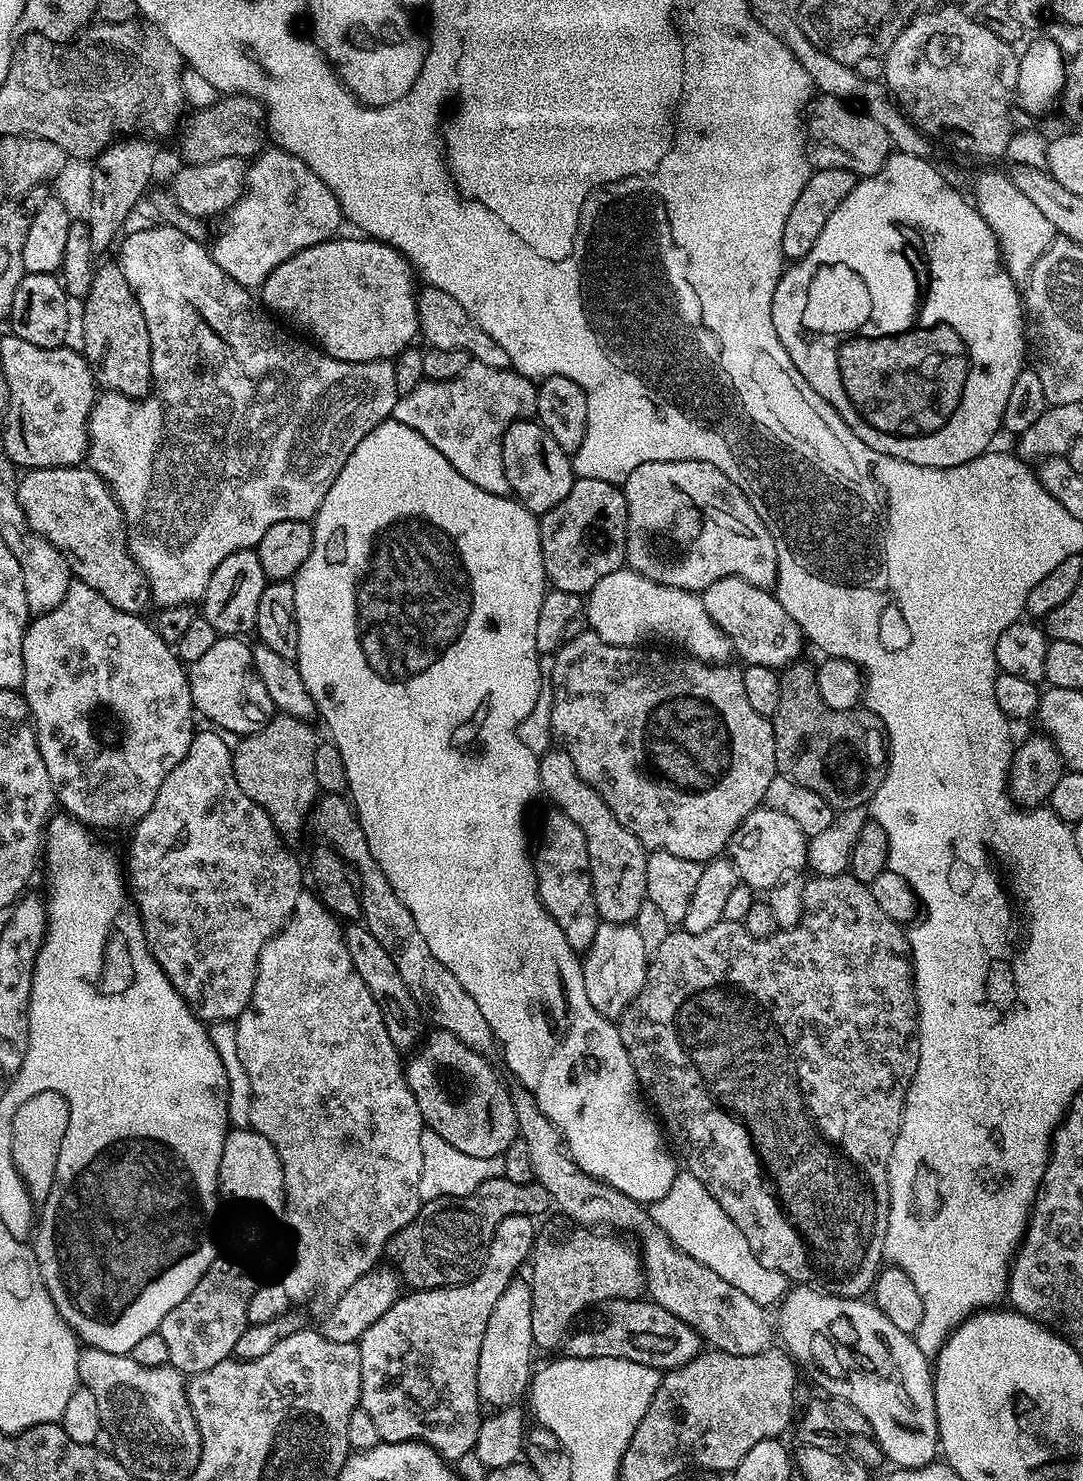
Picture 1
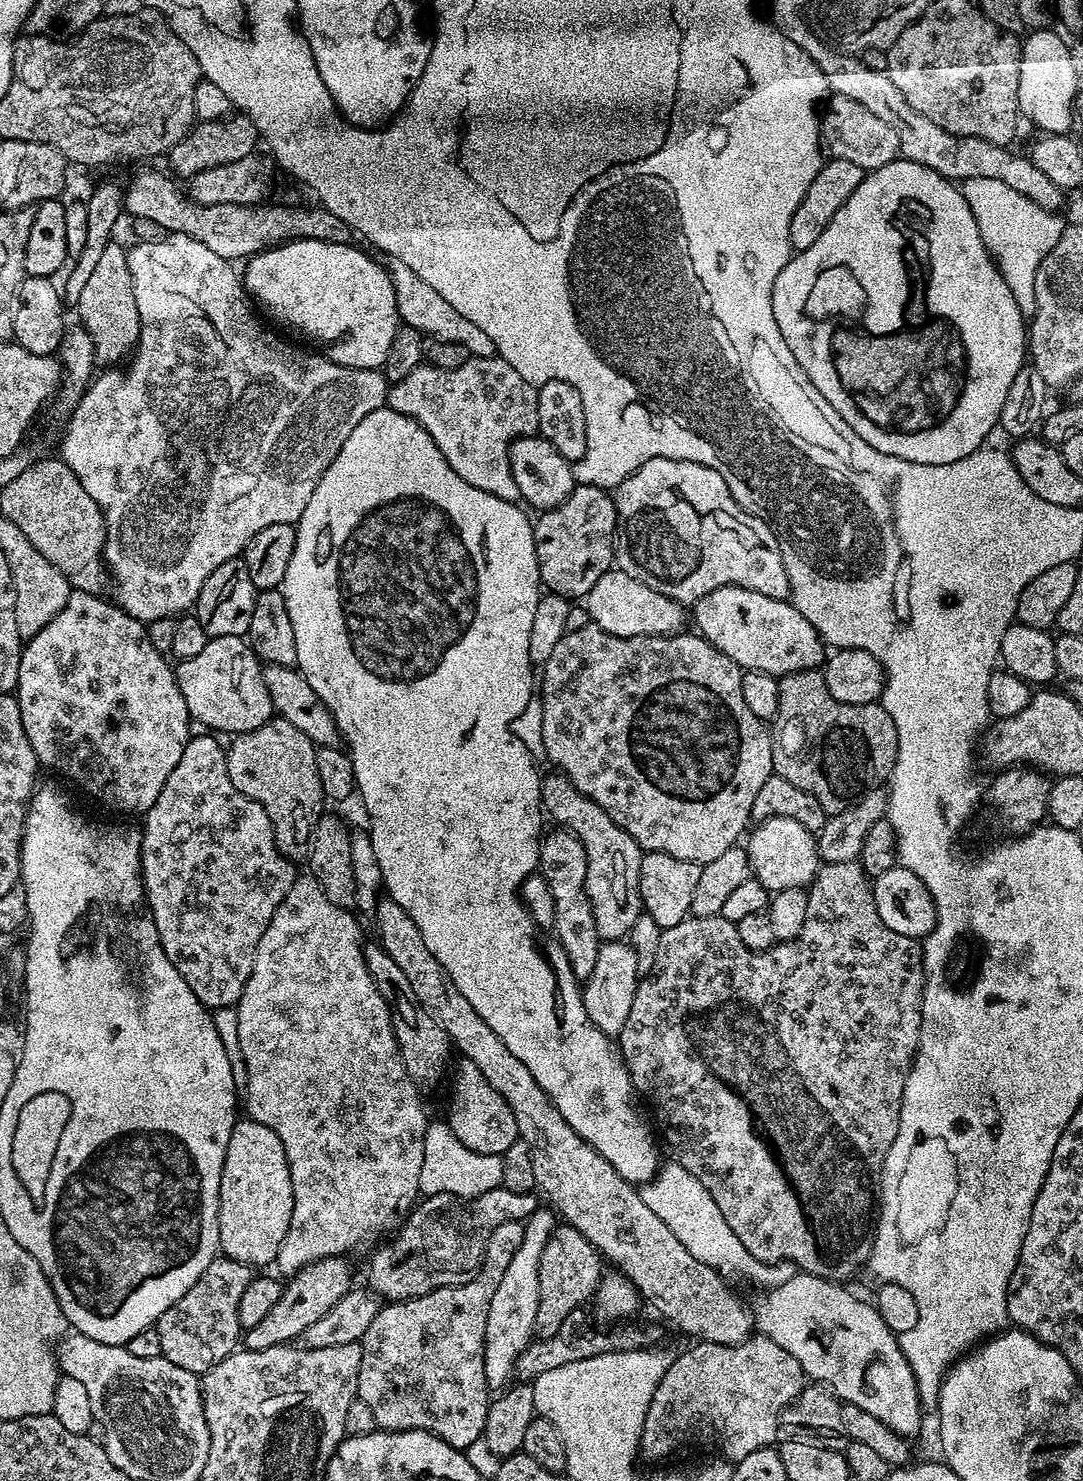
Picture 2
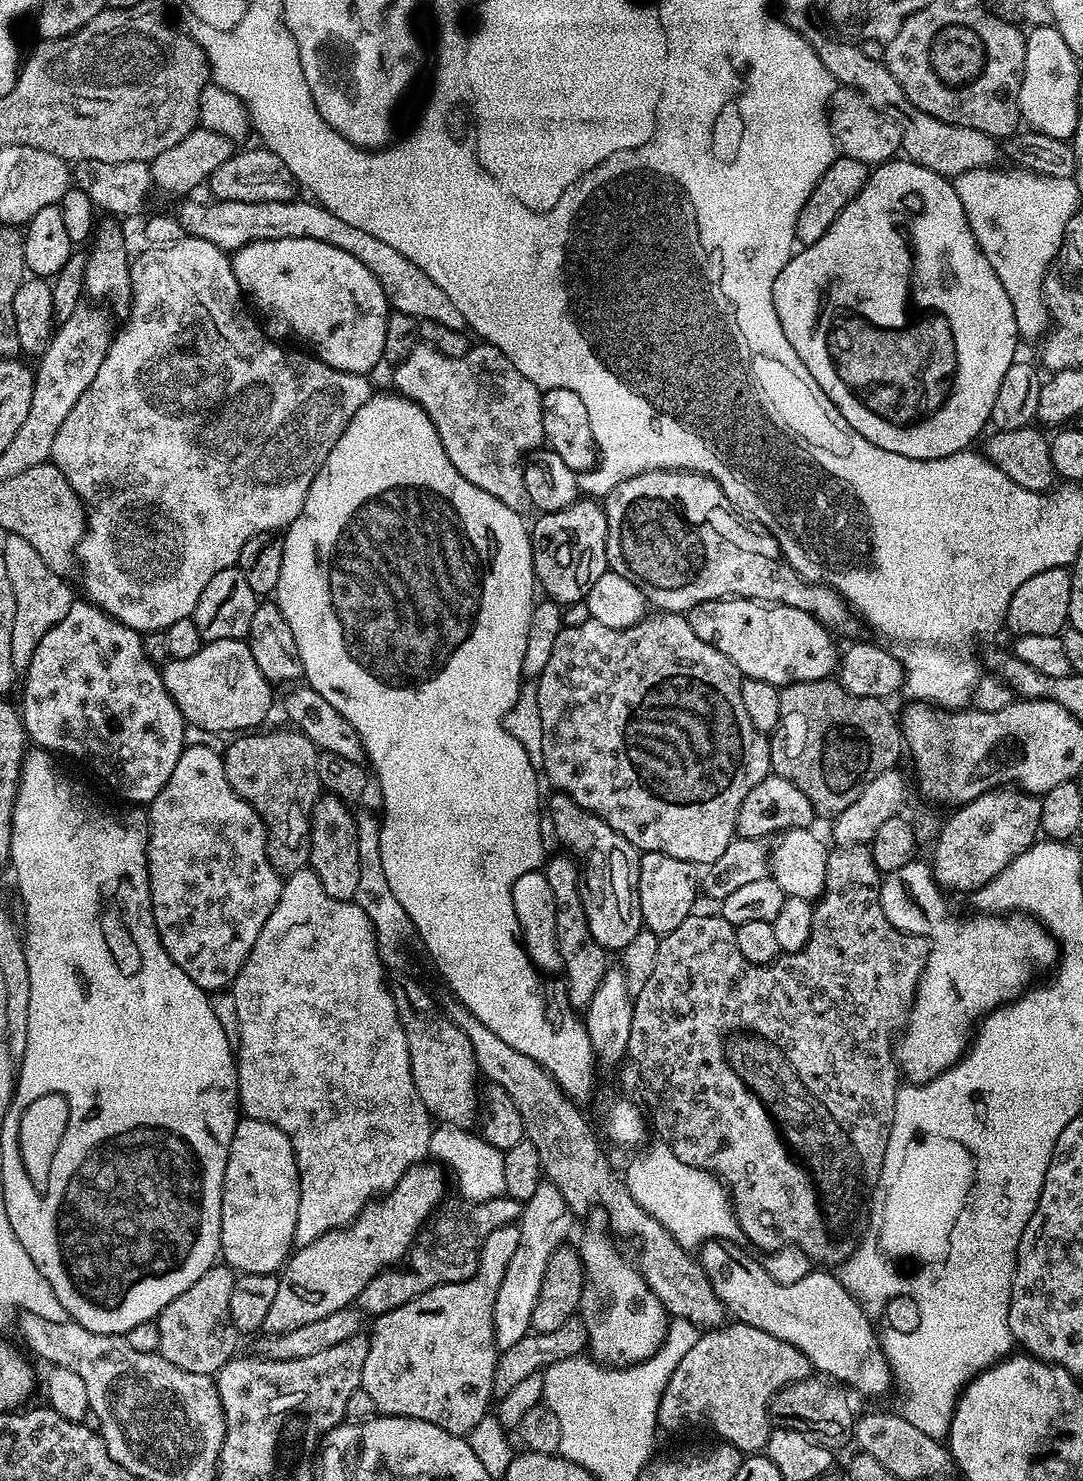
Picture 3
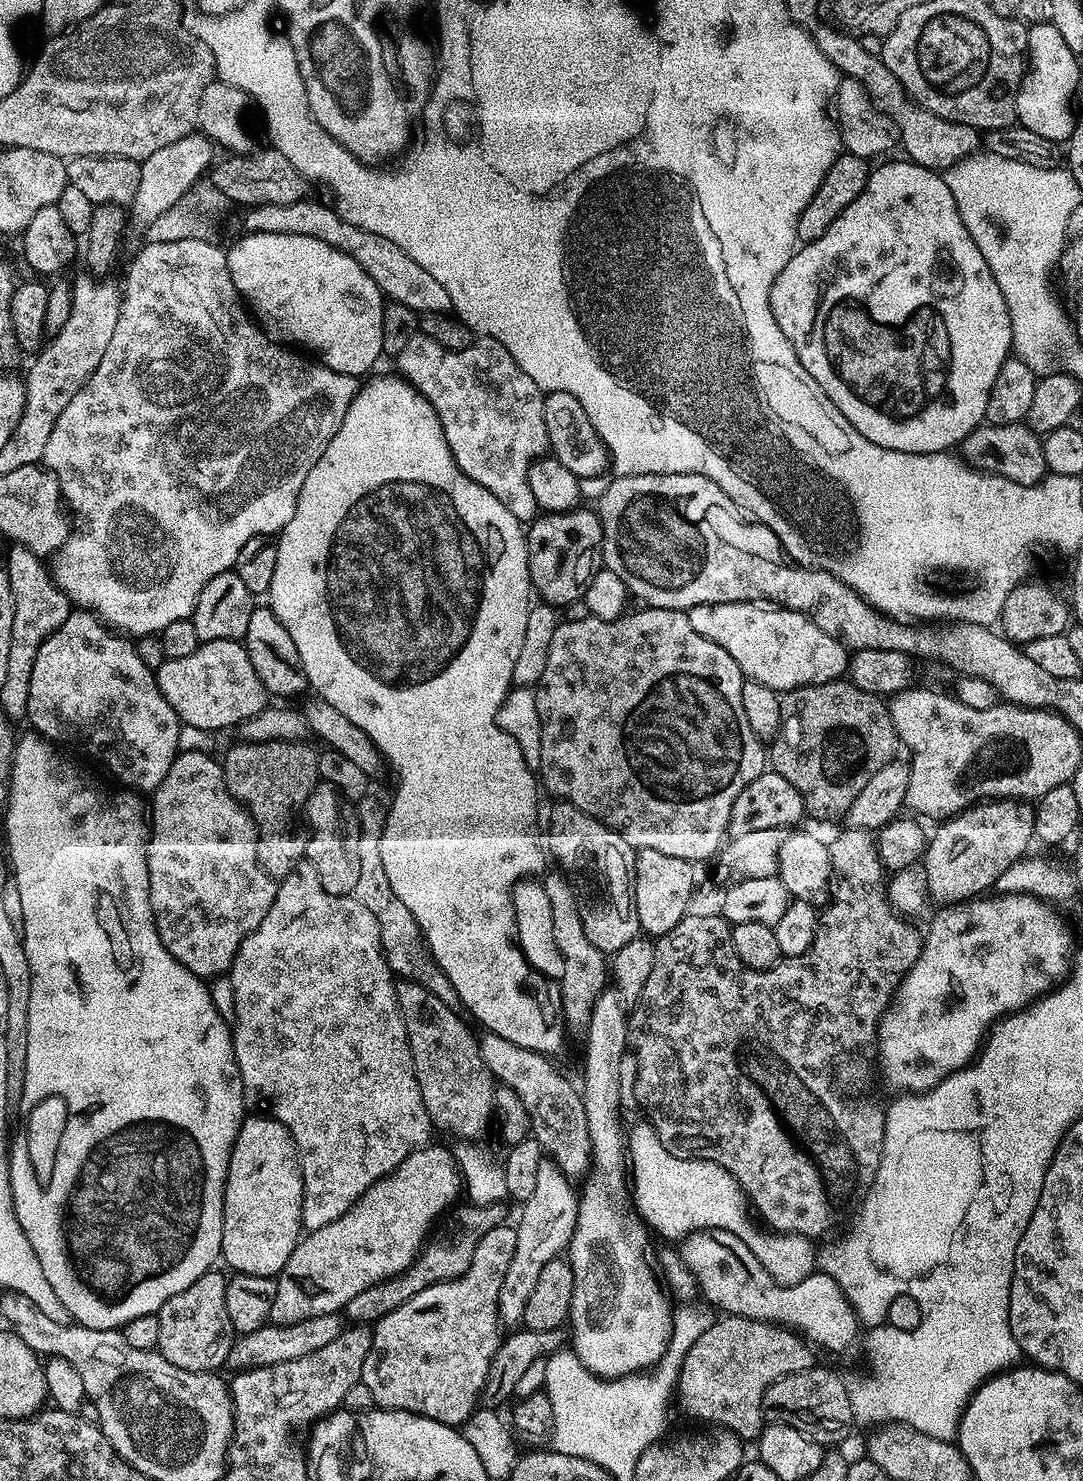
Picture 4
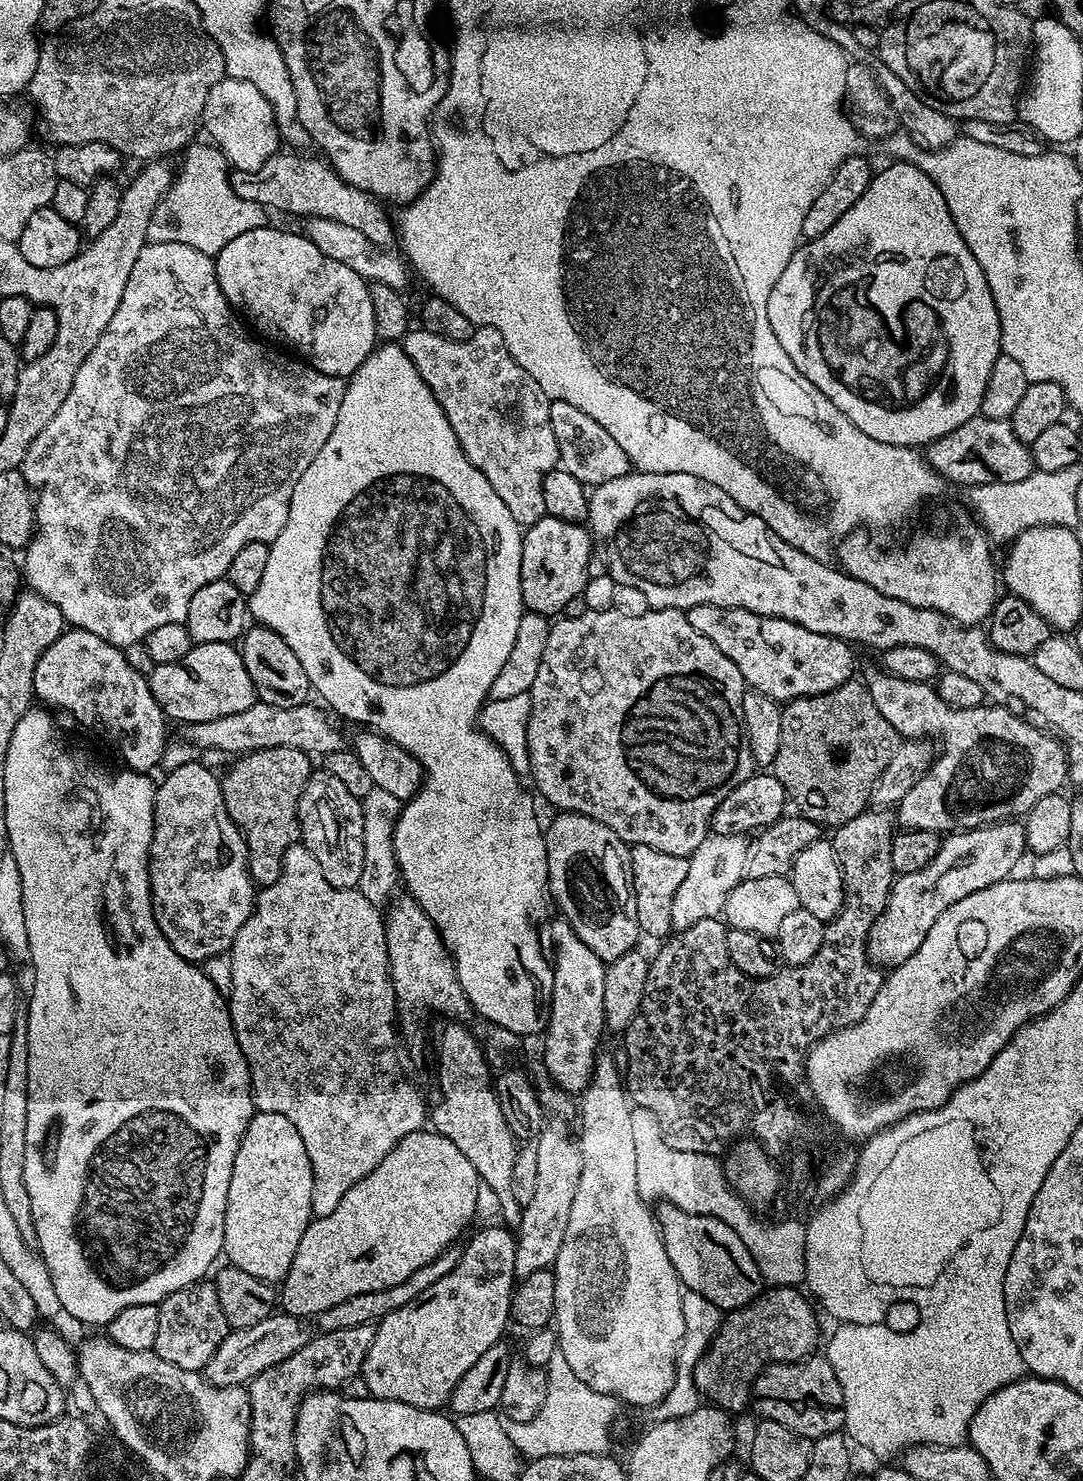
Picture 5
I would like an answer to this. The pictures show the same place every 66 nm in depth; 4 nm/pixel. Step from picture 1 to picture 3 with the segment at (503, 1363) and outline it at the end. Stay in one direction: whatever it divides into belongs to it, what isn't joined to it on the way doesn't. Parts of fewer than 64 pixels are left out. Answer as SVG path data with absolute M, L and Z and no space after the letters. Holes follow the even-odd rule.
M541 1182L534 1198L523 1201L518 1221L518 1250L514 1250L510 1266L506 1266L502 1286L498 1286L498 1298L494 1298L494 1334L497 1349L514 1346L514 1342L529 1335L534 1302L538 1302L538 1290L542 1288L546 1266L563 1245L560 1243L567 1238L568 1231L572 1228L572 1219L574 1213L566 1198L562 1198L560 1191L550 1183Z

